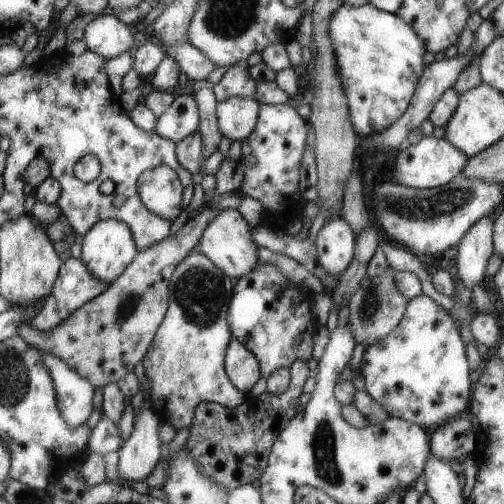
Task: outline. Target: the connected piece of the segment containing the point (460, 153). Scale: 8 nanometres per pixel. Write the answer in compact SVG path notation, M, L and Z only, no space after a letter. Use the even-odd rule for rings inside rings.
M433 135L422 138L418 144L406 144L401 148L394 166L398 166L394 170L393 177L400 185L413 187L416 189L432 189L447 185L455 177L460 174L467 166L470 159L463 150L457 146L452 146L448 139L436 138Z

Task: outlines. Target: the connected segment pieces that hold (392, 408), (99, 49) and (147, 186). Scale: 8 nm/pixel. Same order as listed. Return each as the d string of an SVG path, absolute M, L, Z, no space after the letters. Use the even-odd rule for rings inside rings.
M424 294L409 300L404 316L393 331L384 339L380 338L366 346L360 373L366 381L363 390L388 412L389 417L398 417L418 426L431 427L444 422L446 418L452 419L452 416L457 416L462 410L466 411L472 396L473 380L470 380L462 336L454 328L454 322L446 314L446 310Z
M101 14L87 26L84 39L89 49L111 61L129 52L133 35L128 24L116 14Z
M159 165L145 172L138 179L138 192L148 210L171 222L184 209L183 184L171 167Z

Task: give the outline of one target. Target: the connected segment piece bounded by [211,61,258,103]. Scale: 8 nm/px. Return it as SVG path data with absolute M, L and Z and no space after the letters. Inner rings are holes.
M246 61L231 65L219 84L211 90L214 92L217 103L226 101L229 97L252 97L255 99L257 83L252 79Z

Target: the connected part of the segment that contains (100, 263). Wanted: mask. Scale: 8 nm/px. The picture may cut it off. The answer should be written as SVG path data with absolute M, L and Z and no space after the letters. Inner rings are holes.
M111 219L101 221L86 236L81 259L100 281L114 283L139 252L128 224Z

